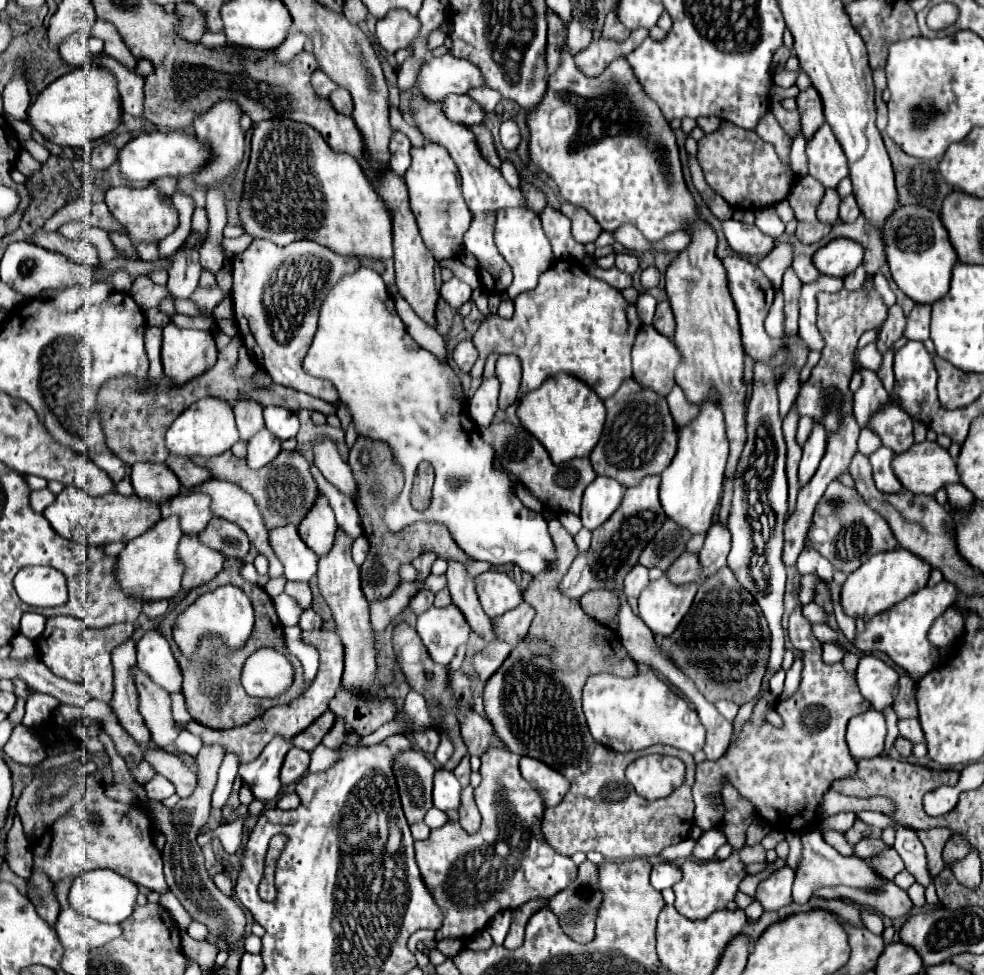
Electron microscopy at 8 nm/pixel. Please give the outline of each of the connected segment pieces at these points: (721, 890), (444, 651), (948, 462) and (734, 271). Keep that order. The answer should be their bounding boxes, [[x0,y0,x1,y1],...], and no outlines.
[[672,844,766,920],[416,606,470,666],[892,440,960,496],[722,256,782,362]]

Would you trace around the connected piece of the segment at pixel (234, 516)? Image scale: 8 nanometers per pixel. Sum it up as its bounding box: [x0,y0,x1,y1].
[192,480,284,578]

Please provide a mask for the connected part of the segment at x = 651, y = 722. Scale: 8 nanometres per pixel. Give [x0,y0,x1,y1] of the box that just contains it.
[582,662,704,754]

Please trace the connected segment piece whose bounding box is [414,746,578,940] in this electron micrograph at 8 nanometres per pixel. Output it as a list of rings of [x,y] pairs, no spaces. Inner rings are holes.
[[[492,746],[482,754],[482,768],[480,768],[482,782],[474,790],[476,804],[482,814],[482,826],[474,836],[466,834],[458,822],[446,822],[442,828],[432,830],[426,840],[414,844],[416,864],[422,872],[422,878],[446,916],[442,928],[436,930],[436,940],[444,940],[444,938],[468,940],[472,934],[480,932],[498,910],[504,910],[504,908],[514,910],[534,898],[548,900],[556,892],[564,890],[578,874],[578,866],[570,858],[560,856],[544,840],[540,826],[532,826],[538,820],[542,820],[544,802],[540,794],[522,778],[518,770],[518,760],[520,756],[510,752],[506,746],[504,748]]]

